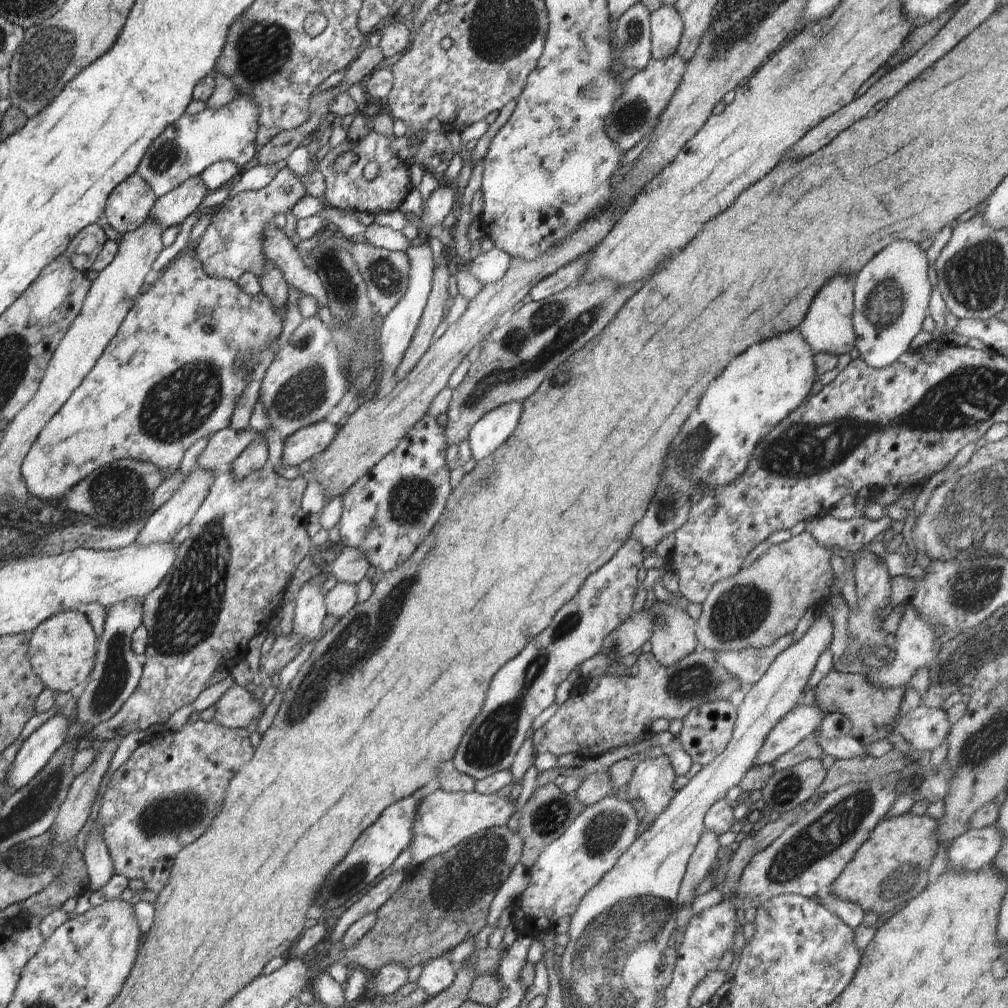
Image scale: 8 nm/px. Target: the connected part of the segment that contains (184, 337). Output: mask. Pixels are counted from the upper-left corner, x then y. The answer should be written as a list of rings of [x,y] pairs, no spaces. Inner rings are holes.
[[[190,255],[177,256],[160,275],[160,278],[151,284],[151,288],[144,293],[136,296],[132,308],[127,311],[122,324],[116,336],[112,338],[110,344],[104,348],[102,356],[96,361],[94,368],[88,372],[88,376],[80,383],[80,386],[68,397],[66,404],[56,412],[50,422],[44,426],[42,432],[38,435],[36,442],[24,457],[21,474],[25,485],[31,494],[42,501],[50,502],[51,500],[60,500],[66,492],[92,474],[101,466],[110,464],[115,460],[132,459],[138,462],[147,462],[159,467],[162,480],[170,478],[180,468],[182,457],[192,445],[200,438],[210,438],[216,432],[225,429],[230,424],[230,418],[234,414],[236,402],[244,394],[246,382],[242,368],[246,369],[246,364],[250,362],[250,356],[256,352],[264,352],[270,344],[278,341],[282,332],[282,326],[286,321],[286,306],[284,308],[274,308],[270,298],[260,292],[256,296],[248,296],[240,290],[235,281],[230,279],[220,279],[208,276],[202,268],[202,264],[196,257]]]

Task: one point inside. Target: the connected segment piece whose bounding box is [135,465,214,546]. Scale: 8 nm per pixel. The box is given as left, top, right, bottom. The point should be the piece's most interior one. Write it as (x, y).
(164, 524)

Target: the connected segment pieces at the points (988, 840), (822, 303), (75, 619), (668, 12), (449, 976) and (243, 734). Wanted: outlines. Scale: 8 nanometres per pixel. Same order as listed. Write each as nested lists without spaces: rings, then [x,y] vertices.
[[[996,824],[986,828],[968,829],[947,847],[947,868],[952,870],[980,870],[992,864],[1004,844],[1002,832]]]
[[[834,278],[816,294],[806,320],[800,324],[802,338],[810,344],[814,353],[842,356],[848,354],[855,347],[856,334],[853,329],[853,292],[848,278]]]
[[[82,609],[54,614],[32,631],[28,647],[32,670],[38,674],[44,687],[66,694],[90,677],[97,651],[95,642],[96,635]]]
[[[663,4],[650,15],[651,26],[651,56],[656,60],[677,54],[678,44],[682,40],[684,22],[676,8]]]
[[[445,956],[430,959],[424,965],[424,970],[417,980],[417,986],[428,996],[438,996],[454,982],[456,967]]]
[[[202,719],[196,720],[195,722],[184,723],[177,731],[163,731],[157,733],[140,743],[140,746],[134,750],[132,755],[124,762],[113,774],[112,780],[108,783],[106,791],[104,792],[103,799],[101,800],[101,807],[99,810],[98,819],[103,821],[104,825],[104,842],[106,843],[108,852],[112,858],[114,864],[114,875],[122,875],[127,879],[140,878],[143,880],[146,889],[152,890],[152,892],[159,893],[162,888],[168,884],[170,880],[170,871],[172,870],[174,859],[183,846],[192,844],[194,840],[198,840],[210,826],[212,818],[220,814],[222,810],[222,804],[224,804],[224,795],[226,794],[226,788],[230,784],[230,780],[242,770],[244,764],[248,764],[254,756],[255,748],[250,742],[250,733],[247,729],[230,729],[220,726],[216,720],[205,722]]]

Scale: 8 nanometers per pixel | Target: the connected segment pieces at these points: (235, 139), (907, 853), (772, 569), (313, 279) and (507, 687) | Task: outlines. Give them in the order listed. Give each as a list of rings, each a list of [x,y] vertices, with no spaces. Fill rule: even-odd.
[[[238,94],[218,110],[207,108],[192,116],[184,113],[150,144],[137,172],[160,198],[215,162],[228,160],[242,168],[257,153],[258,114],[258,106],[244,94]]]
[[[902,814],[894,818],[883,819],[872,831],[870,838],[856,850],[853,860],[846,864],[846,868],[837,880],[832,882],[829,887],[830,894],[840,896],[842,900],[858,904],[864,912],[872,912],[876,916],[902,907],[909,900],[918,896],[928,884],[928,868],[934,862],[936,850],[938,850],[938,821],[929,816],[918,816],[915,814]]]
[[[803,532],[790,540],[771,545],[751,566],[743,568],[732,578],[718,580],[696,621],[696,638],[710,651],[761,649],[774,644],[778,638],[792,634],[808,608],[816,609],[829,600],[834,571],[830,565],[831,552]]]
[[[270,222],[264,230],[262,250],[266,258],[272,260],[274,266],[284,274],[290,286],[294,286],[304,295],[314,297],[319,308],[328,307],[326,289],[316,269],[306,266],[303,256],[296,251],[293,240],[288,238],[282,229],[274,225],[274,222]]]
[[[631,536],[602,568],[584,580],[576,596],[556,612],[552,624],[496,672],[482,712],[464,733],[452,759],[458,772],[480,780],[510,769],[532,722],[554,704],[558,685],[572,670],[598,654],[604,638],[634,613],[632,604],[640,586],[636,576],[642,567],[644,548]]]

